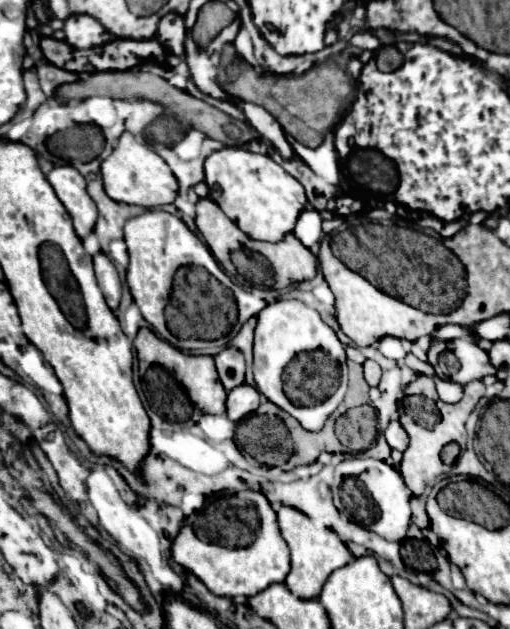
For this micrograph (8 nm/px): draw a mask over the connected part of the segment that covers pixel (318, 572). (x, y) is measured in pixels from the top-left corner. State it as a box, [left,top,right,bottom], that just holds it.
[277,506,353,600]

